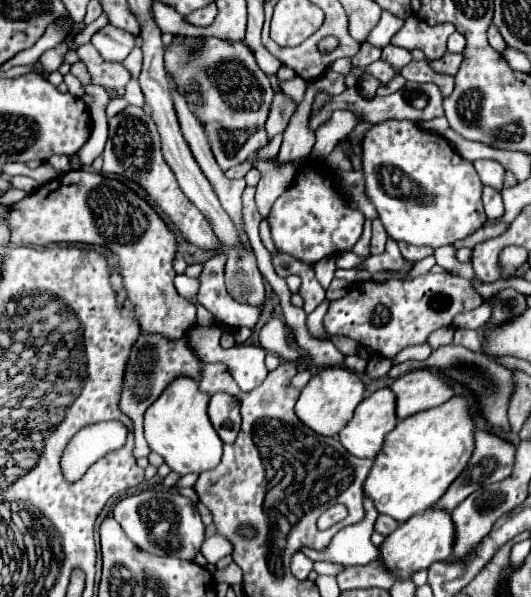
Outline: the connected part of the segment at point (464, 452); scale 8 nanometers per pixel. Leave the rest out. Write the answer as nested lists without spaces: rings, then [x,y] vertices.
[[[453,397],[439,407],[401,419],[373,461],[363,485],[365,497],[373,501],[381,515],[389,515],[399,523],[423,513],[441,499],[447,487],[465,469],[473,453],[473,433],[475,427],[467,413],[465,397]]]

